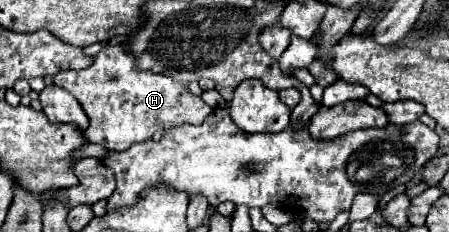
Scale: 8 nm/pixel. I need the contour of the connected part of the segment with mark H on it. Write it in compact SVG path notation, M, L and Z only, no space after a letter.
M105 44L89 68L61 72L53 78L53 84L71 92L83 106L89 118L89 128L85 130L87 140L117 152L149 140L157 130L185 122L201 124L213 112L213 108L209 108L199 96L189 92L187 84L177 84L151 70L139 70L135 56L121 44Z

